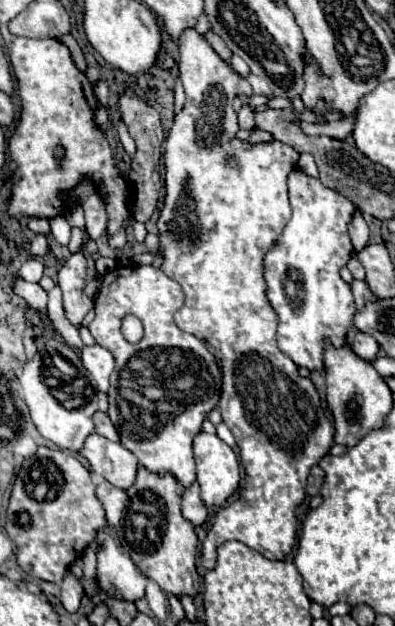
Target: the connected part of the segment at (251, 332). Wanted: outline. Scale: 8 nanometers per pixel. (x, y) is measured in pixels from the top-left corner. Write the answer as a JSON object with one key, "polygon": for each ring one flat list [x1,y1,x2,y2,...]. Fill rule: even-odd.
{"polygon":[[186,28,180,36,180,80,184,84,186,90,186,104,184,110,174,118,174,126,168,134,166,140,166,154,164,154,164,164,166,164,166,202,164,208,160,212,158,218,158,236,160,236,160,248,164,252,164,262,162,262,162,272,166,276,170,276,174,282,178,282,186,294,184,306,176,312,174,320,178,324,180,330,190,332,194,336,198,336,200,340,204,340,204,344,210,348,210,352,214,352,214,358,218,360,220,368,222,368,222,396,220,396,220,412,224,418,224,424,230,428,230,432,236,438,236,444,240,448,240,460,244,464,246,470,246,488,240,500,234,500,232,504,228,504,222,512,216,514,214,524,204,540,204,548,202,548,202,556,200,562,204,568,212,570,214,568,214,552,220,544,228,542,228,540,238,540,254,550,258,550,262,556,270,558,270,560,284,560,288,554,292,554,294,544,296,544,296,528,298,528,298,520,294,510,304,502,306,498,306,478,310,474,310,468,316,466,334,446,334,426,330,424,330,420,324,416,324,412,320,410,320,398,318,392,312,384,310,378,302,378,298,374,298,366,296,366,296,374,294,374,294,362,280,352,280,348,276,346,276,326,278,326,278,316,274,312,274,308,270,306,268,298,266,298,266,282,264,282,264,254,272,248,272,244,278,240,278,236,282,234,282,228,288,224,292,210,288,204,288,186,286,186,286,176,288,172,294,168,294,164,298,162,298,152,294,148,290,148,288,144,282,144,280,140,274,140,270,144,258,144,258,146,248,146,246,142,236,138,238,132,238,122,236,122,236,112,230,104,230,92,248,92,250,84,244,76,240,76,230,62,222,60,216,50,208,44,206,36,200,34,196,28]]}

